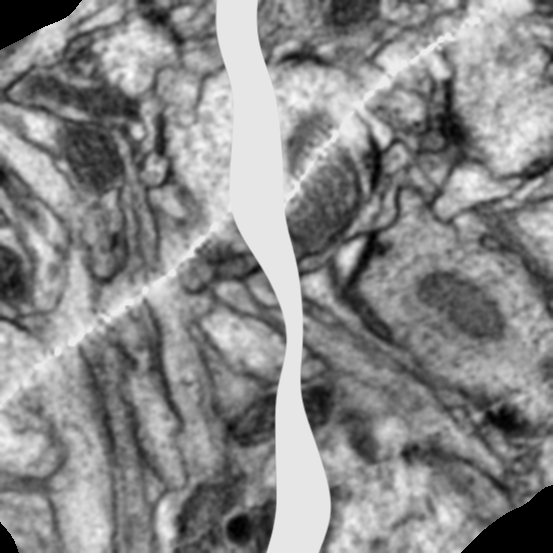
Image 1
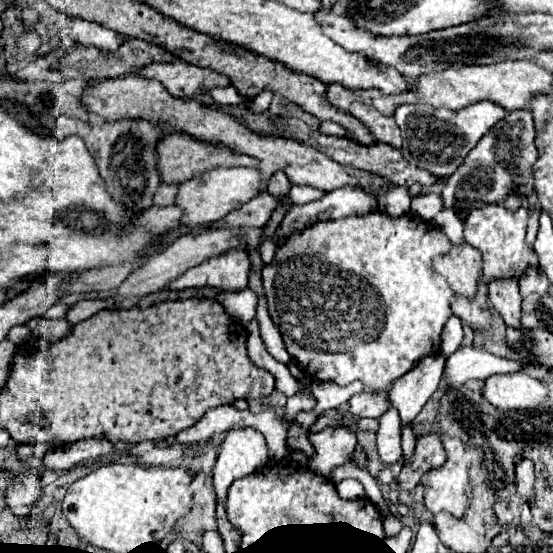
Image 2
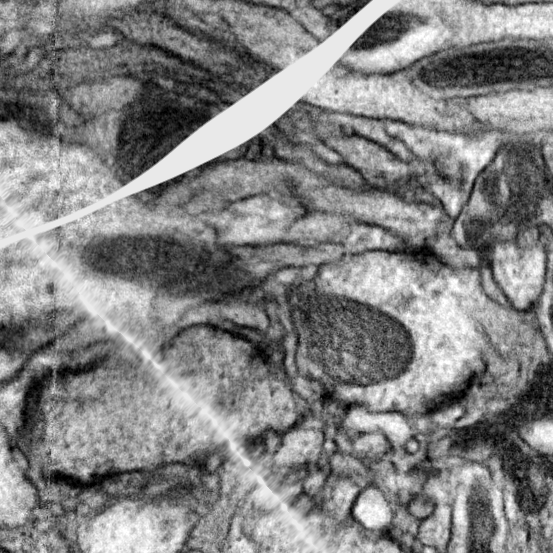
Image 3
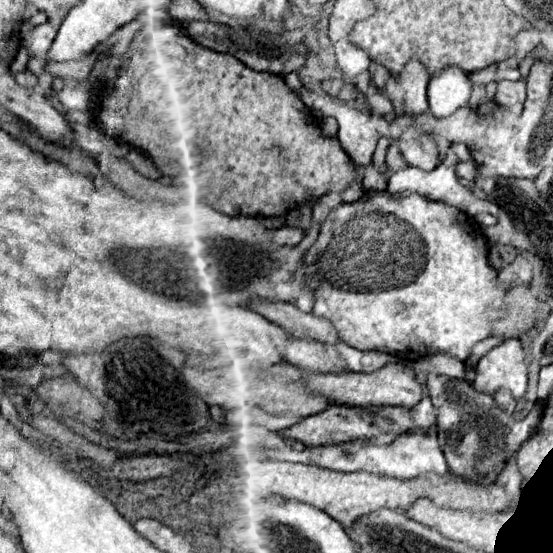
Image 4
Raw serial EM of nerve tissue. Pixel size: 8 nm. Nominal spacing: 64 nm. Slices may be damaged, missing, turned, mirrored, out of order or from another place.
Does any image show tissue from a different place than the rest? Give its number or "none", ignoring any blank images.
none

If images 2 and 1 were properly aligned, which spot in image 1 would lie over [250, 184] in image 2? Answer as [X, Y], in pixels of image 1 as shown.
[208, 308]

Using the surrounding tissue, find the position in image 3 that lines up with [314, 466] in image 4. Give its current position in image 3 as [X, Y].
[367, 116]

